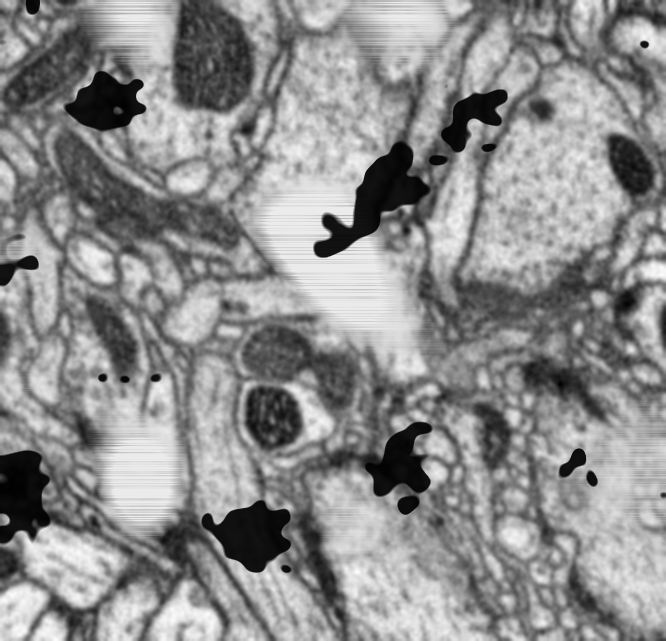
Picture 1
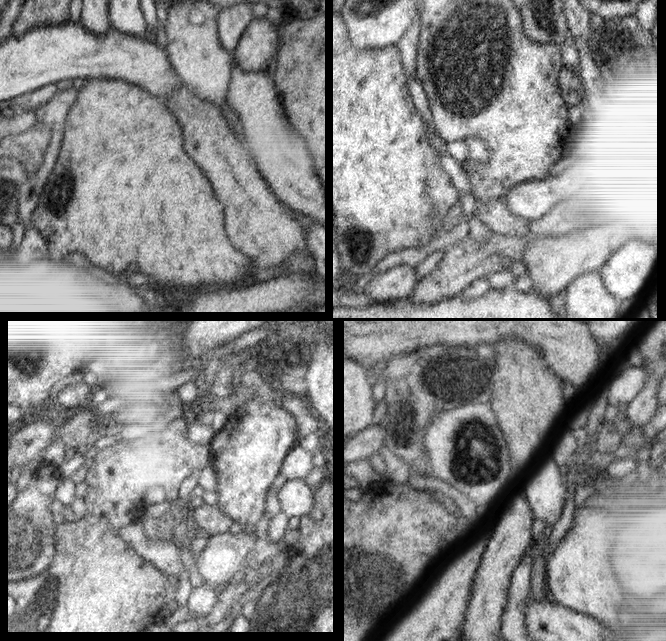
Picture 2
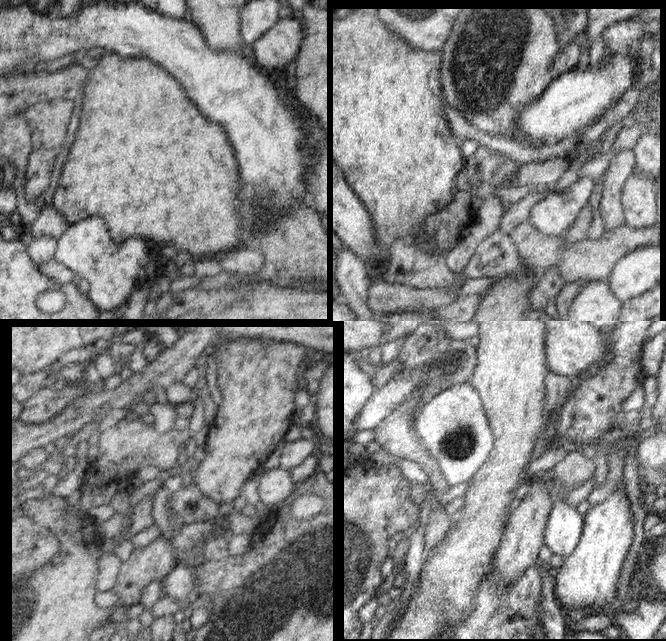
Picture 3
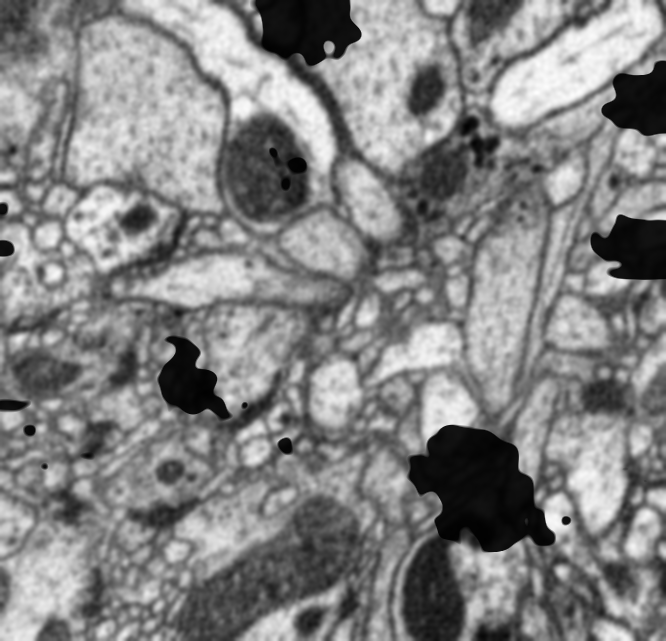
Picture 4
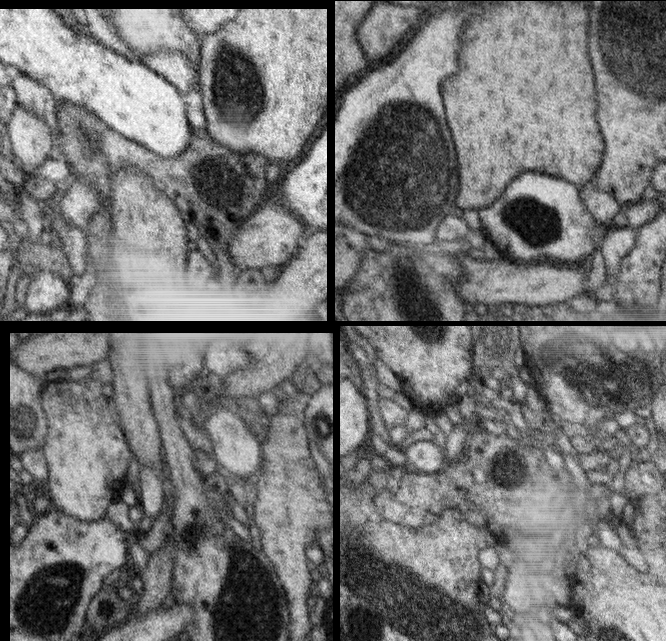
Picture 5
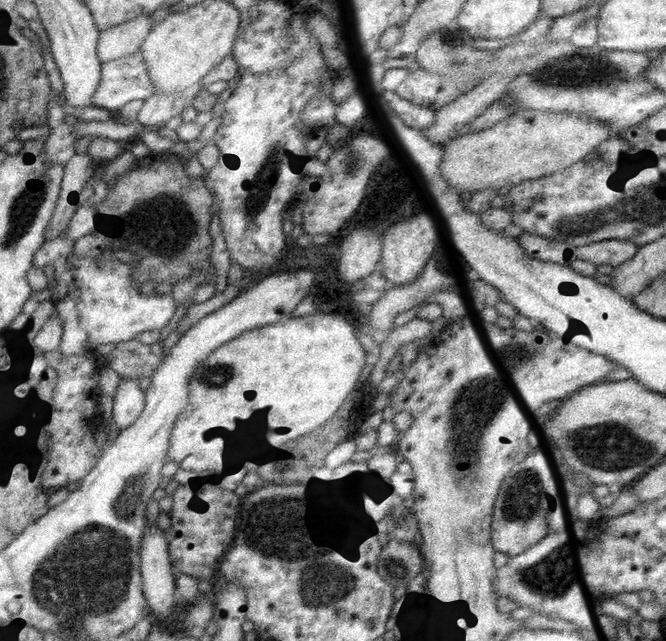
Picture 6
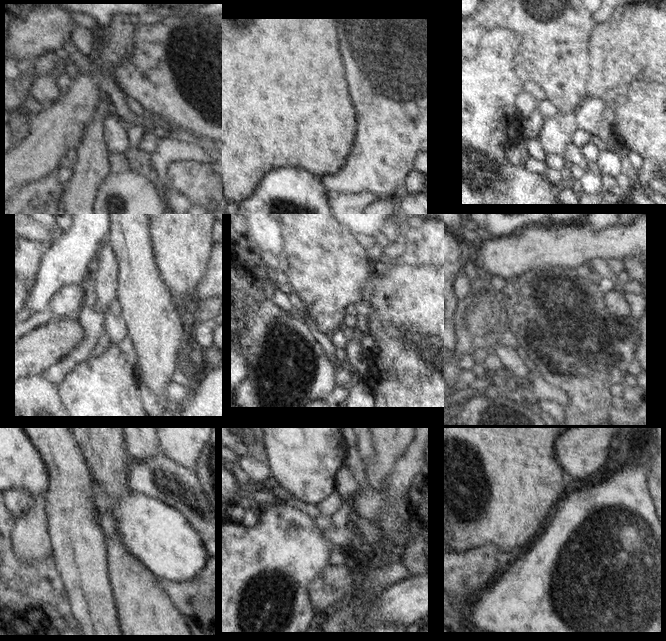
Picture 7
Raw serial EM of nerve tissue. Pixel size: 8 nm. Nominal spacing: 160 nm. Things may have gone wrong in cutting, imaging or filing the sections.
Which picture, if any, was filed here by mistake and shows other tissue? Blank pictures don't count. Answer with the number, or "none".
6

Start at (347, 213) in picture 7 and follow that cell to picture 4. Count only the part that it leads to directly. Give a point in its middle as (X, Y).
(62, 198)

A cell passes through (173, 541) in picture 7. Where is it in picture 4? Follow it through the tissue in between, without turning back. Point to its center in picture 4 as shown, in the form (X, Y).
(589, 54)

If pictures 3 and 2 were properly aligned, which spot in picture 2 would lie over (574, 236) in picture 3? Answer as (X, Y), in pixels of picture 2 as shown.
(567, 228)

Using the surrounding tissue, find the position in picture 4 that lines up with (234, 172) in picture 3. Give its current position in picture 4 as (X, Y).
(238, 144)

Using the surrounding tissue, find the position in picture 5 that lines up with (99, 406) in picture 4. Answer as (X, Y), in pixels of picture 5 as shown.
(573, 411)

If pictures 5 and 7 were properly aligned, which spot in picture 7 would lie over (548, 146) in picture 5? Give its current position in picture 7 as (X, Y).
(304, 141)

